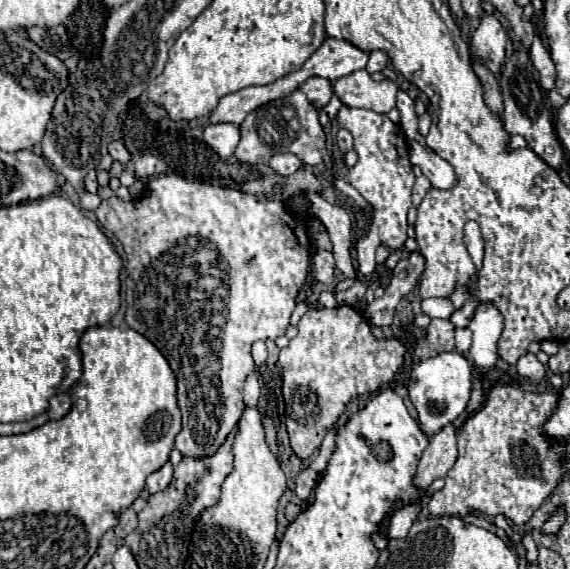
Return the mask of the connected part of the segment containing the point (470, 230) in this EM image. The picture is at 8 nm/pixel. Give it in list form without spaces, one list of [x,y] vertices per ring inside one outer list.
[[[472,220],[464,226],[464,244],[466,244],[466,250],[468,250],[470,258],[480,268],[482,266],[482,256],[484,256],[484,238],[482,238],[480,226]]]

